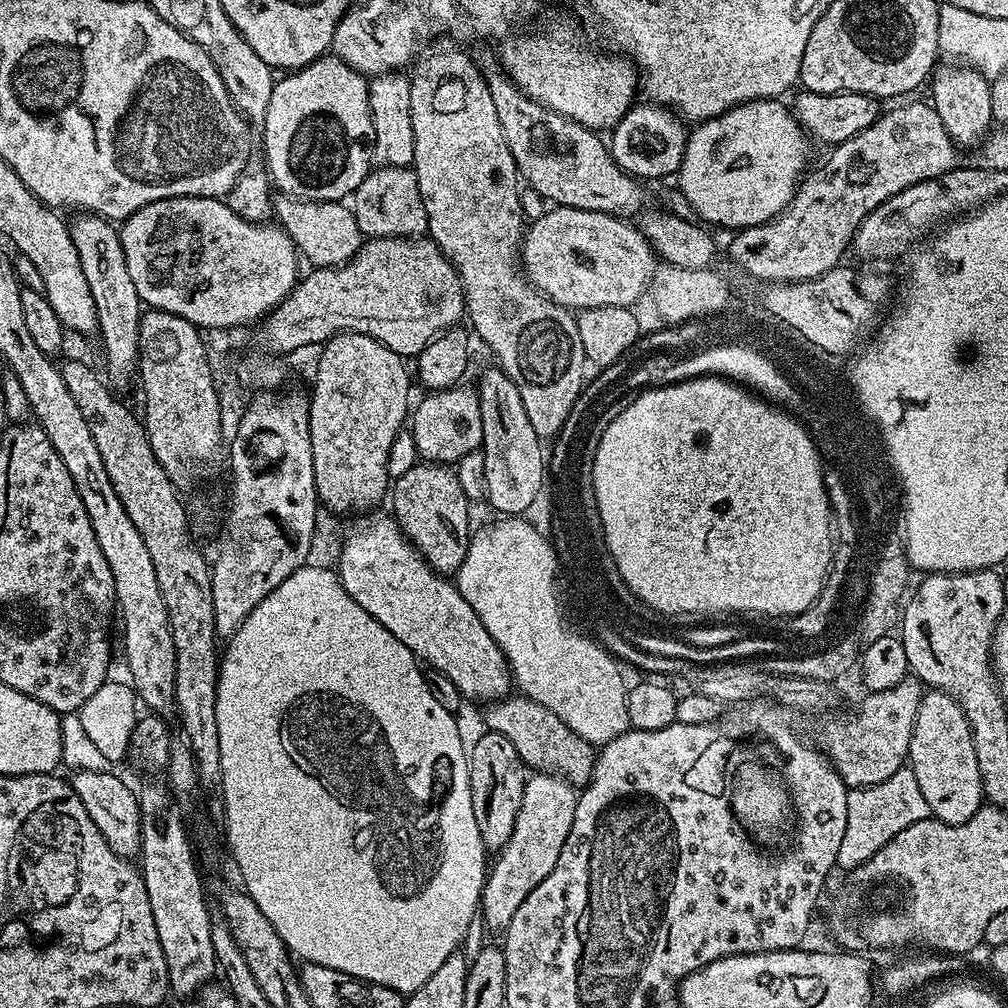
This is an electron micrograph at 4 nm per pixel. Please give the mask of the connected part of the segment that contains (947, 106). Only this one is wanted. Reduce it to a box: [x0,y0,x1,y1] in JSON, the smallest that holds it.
[930,66,993,150]

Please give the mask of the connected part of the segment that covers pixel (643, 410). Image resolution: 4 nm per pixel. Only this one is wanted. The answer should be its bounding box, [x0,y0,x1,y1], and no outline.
[592,376,834,618]

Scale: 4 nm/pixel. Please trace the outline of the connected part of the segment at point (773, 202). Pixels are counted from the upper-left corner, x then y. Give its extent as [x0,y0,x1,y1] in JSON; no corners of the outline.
[678,99,810,230]

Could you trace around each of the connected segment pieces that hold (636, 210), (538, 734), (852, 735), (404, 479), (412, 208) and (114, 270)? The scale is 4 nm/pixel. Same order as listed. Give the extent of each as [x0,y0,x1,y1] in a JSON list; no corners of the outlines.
[[485,70,650,218],[483,694,597,786],[818,678,926,790],[390,462,468,574],[350,166,427,238],[70,214,142,381]]

